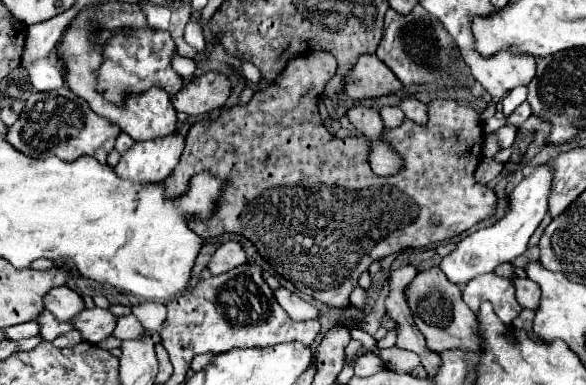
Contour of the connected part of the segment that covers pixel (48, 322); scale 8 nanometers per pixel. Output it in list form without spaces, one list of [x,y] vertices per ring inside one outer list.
[[[45,310],[43,316],[37,318],[37,322],[41,324],[41,336],[43,336],[45,340],[49,340],[49,342],[53,342],[53,340],[59,338],[61,334],[73,330],[67,322],[59,322],[59,320],[57,320],[51,312],[47,312],[47,310]]]

